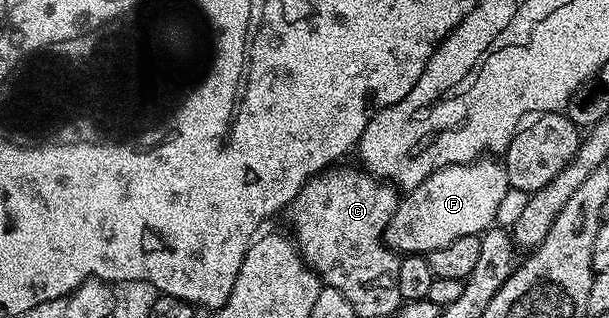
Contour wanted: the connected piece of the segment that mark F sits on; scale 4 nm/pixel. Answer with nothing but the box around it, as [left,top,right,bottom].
[383,156,509,256]

